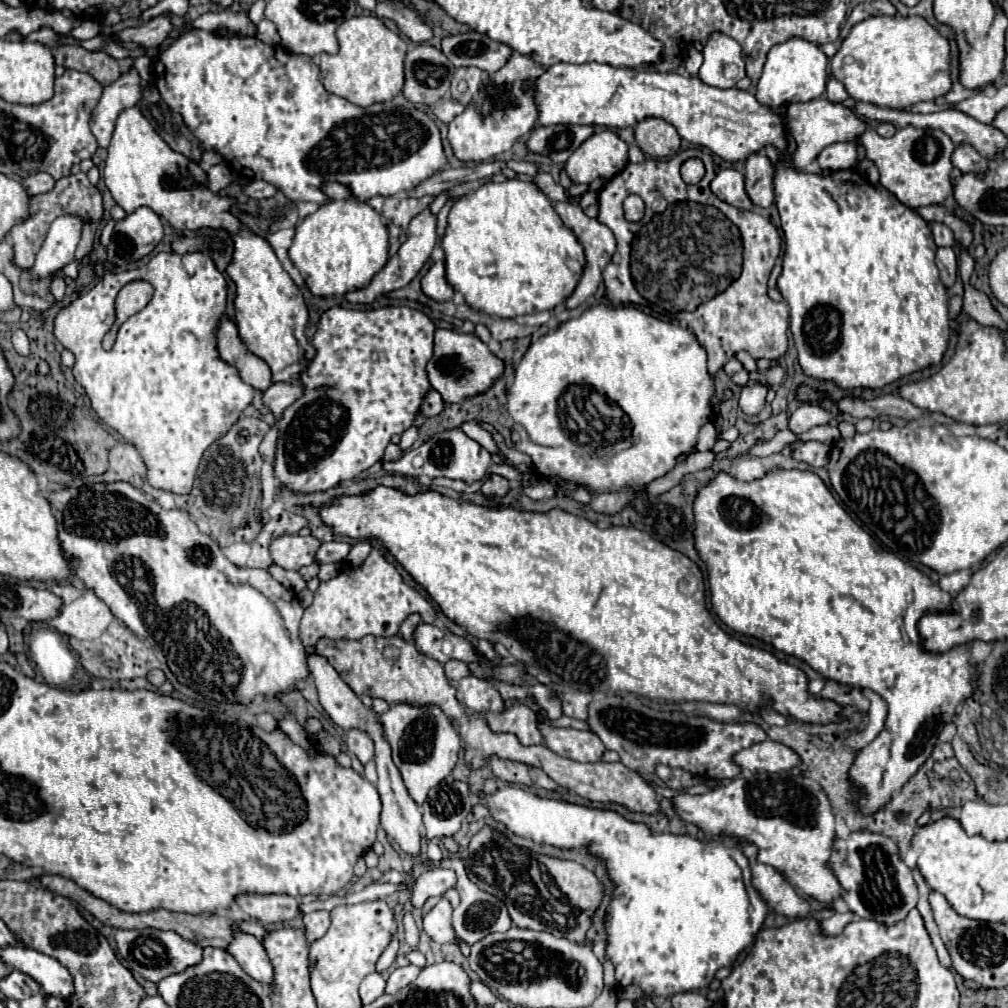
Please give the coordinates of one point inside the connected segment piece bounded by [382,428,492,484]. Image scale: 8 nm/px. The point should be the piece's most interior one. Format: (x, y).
(451, 454)

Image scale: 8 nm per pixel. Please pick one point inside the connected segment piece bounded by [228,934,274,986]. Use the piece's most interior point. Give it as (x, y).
(249, 953)

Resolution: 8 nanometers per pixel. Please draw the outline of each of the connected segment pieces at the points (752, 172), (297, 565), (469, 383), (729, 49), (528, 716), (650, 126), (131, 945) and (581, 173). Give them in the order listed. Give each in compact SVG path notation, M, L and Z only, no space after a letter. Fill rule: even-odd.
M764 152L752 154L746 160L746 192L752 204L770 208L774 204L774 166Z
M284 534L270 544L270 556L274 564L286 570L300 570L314 562L316 550L320 548L320 540L314 536L300 536L300 534Z
M436 330L434 336L434 356L426 366L432 388L442 394L444 402L460 402L462 398L476 396L484 392L500 374L504 372L504 362L496 358L488 346L474 334L454 332L454 330Z
M710 34L704 44L704 64L700 66L700 80L716 88L732 88L738 80L746 76L742 48L734 38L726 34Z
M516 702L502 712L486 712L486 722L494 734L516 734L522 746L544 742L538 728L538 716L524 702Z
M646 118L634 126L636 142L644 154L650 158L666 158L674 156L680 150L680 134L678 130L660 118Z
M154 928L116 930L116 944L118 944L120 956L124 958L126 968L132 972L138 972L142 978L154 984L158 984L162 978L168 978L170 974L180 974L182 970L202 962L202 948L194 942L184 940L176 932L162 932Z
M612 130L592 134L564 164L574 184L590 184L596 178L612 178L628 164L628 144Z

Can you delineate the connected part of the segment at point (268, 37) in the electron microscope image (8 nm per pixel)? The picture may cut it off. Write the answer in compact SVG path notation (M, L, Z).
M261 20L260 29L257 29L256 37L262 42L275 46L281 43L280 36L274 24L270 24L268 20Z

